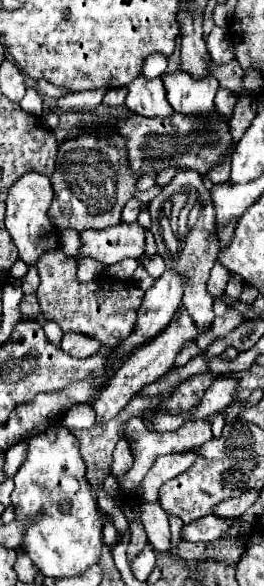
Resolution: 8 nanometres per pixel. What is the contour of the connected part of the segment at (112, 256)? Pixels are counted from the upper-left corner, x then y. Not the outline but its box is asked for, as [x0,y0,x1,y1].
[73,223,145,265]

